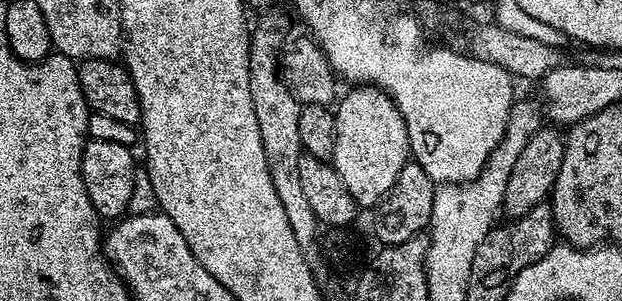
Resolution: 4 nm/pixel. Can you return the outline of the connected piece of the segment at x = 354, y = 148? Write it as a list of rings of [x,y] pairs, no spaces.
[[[353,85],[348,90],[335,103],[335,153],[331,162],[358,208],[373,209],[395,185],[399,169],[410,162],[407,125],[395,101],[385,92],[372,85]]]

